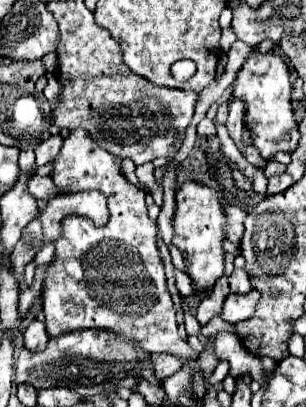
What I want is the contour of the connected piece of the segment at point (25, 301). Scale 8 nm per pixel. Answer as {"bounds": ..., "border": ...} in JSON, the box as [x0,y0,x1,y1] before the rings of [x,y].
{"bounds":[20,263,50,322],"border":[[[50,263],[44,264],[42,266],[38,266],[36,269],[36,274],[35,278],[33,281],[33,284],[20,294],[20,322],[22,322],[25,319],[25,316],[30,309],[34,298],[40,295],[40,290],[42,287],[42,282],[43,282],[43,273],[45,272],[47,266]]]}

